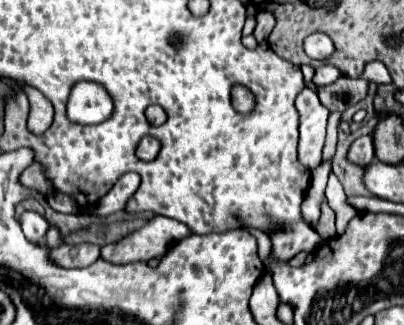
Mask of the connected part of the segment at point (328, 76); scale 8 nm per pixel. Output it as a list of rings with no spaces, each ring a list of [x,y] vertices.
[[[327,64],[327,66],[321,66],[321,68],[315,70],[313,84],[315,84],[315,86],[327,86],[327,84],[333,84],[339,76],[341,76],[341,72],[339,72],[335,66]]]

